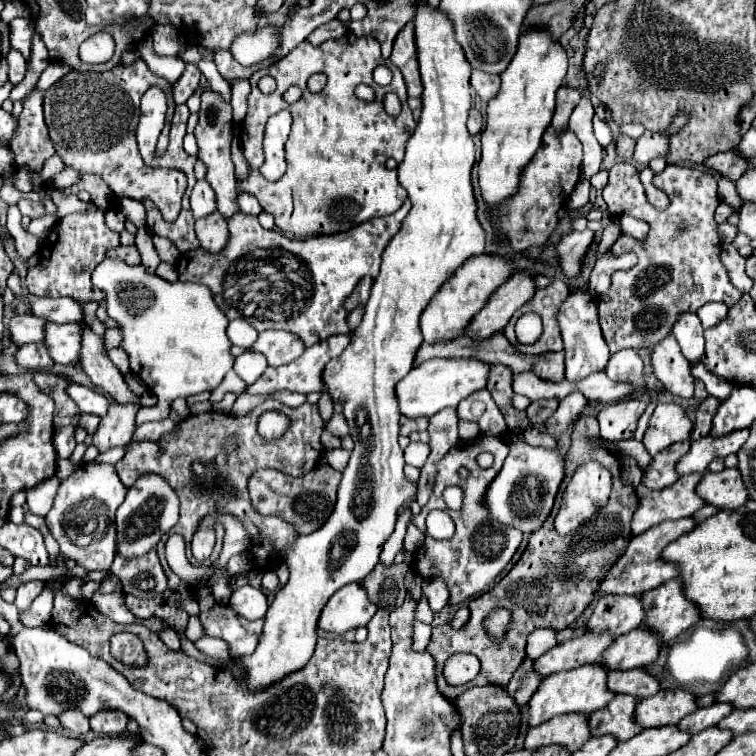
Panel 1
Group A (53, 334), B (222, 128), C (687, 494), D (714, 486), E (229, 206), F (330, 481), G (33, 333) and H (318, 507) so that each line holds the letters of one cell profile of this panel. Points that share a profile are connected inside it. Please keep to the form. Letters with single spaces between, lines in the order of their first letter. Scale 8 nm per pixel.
A
B E
C
D
F H
G

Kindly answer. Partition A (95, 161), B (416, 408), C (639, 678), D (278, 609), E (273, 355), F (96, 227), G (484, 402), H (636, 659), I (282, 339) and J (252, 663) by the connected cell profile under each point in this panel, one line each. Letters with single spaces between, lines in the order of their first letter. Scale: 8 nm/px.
A
B
C
D J
E I
F
G
H

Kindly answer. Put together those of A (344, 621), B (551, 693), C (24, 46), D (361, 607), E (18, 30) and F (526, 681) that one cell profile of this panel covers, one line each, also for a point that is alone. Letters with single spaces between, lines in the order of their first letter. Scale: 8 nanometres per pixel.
A D
B
C E
F

